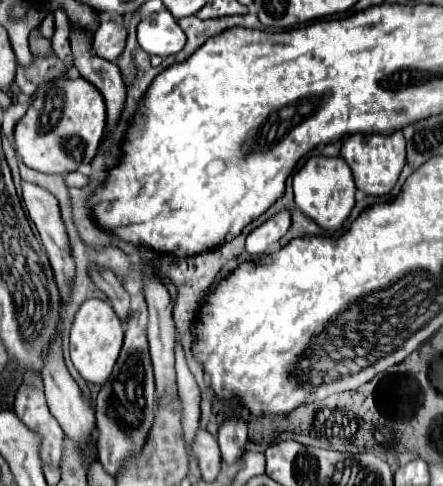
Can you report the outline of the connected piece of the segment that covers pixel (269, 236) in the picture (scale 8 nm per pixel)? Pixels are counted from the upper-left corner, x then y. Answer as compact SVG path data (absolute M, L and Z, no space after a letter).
M281 211L277 215L273 215L267 223L263 223L261 227L253 229L249 235L247 235L247 241L245 241L245 251L251 255L251 257L259 257L259 255L265 255L273 243L277 243L285 233L287 229L291 227L291 213L289 211Z

